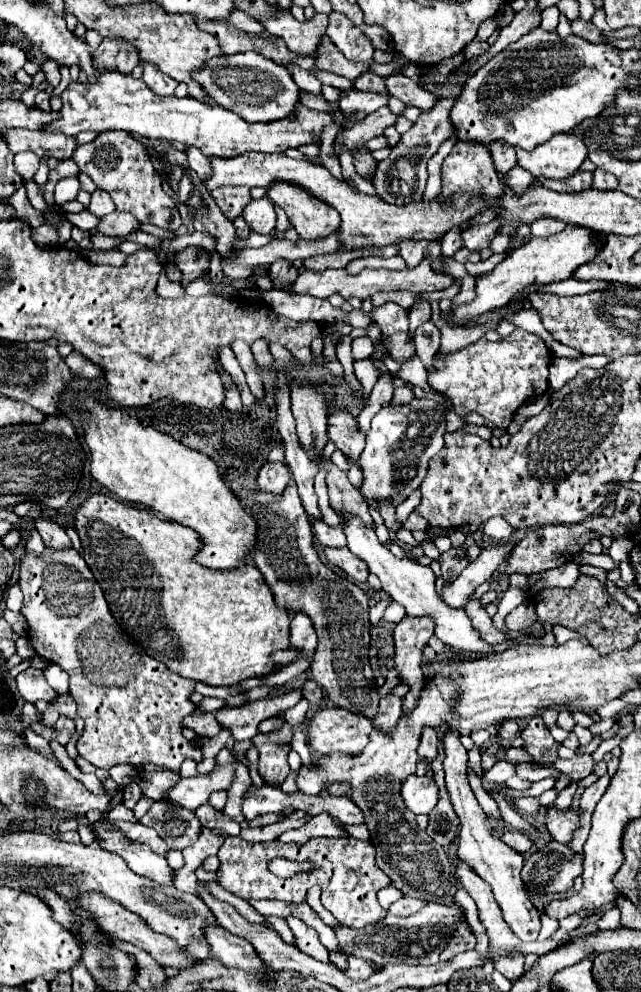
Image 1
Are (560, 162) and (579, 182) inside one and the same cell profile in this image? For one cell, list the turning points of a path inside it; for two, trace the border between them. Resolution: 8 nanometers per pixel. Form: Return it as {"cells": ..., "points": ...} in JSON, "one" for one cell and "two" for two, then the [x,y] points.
{"cells":"two","points":[[539,178],[547,178],[550,180],[565,180],[569,177],[572,177],[575,173],[577,173],[578,170],[580,170]]}

